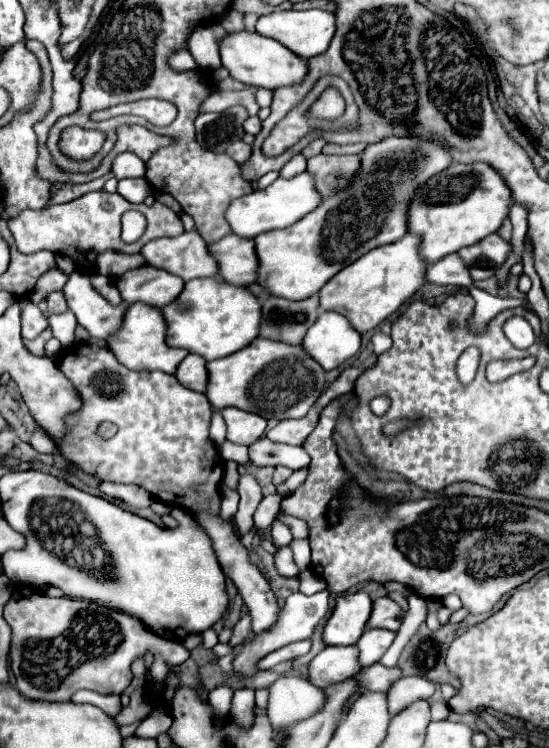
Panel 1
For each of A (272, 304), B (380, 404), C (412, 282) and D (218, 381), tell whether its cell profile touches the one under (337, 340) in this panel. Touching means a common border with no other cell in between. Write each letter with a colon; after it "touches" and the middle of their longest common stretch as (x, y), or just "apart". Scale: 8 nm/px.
A: touches (310, 327)
B: apart
C: touches (345, 317)
D: touches (313, 358)

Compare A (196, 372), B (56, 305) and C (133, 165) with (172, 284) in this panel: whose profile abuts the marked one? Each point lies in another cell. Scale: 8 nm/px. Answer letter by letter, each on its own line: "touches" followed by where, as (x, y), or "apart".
A: apart
B: apart
C: apart

